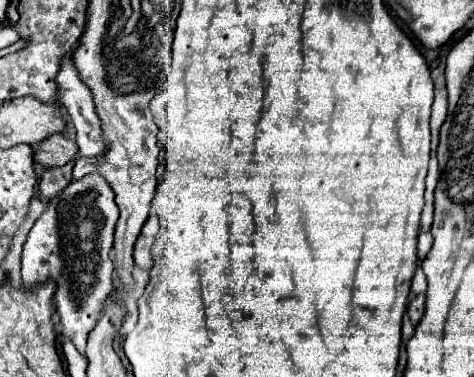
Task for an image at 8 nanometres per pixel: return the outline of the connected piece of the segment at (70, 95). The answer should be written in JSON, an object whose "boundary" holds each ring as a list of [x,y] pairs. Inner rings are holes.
{"boundary":[[[68,57],[62,59],[60,73],[56,77],[58,99],[66,107],[76,127],[78,153],[82,157],[98,157],[106,149],[102,139],[100,119],[94,111],[94,99],[90,89],[78,79],[78,73]]]}

